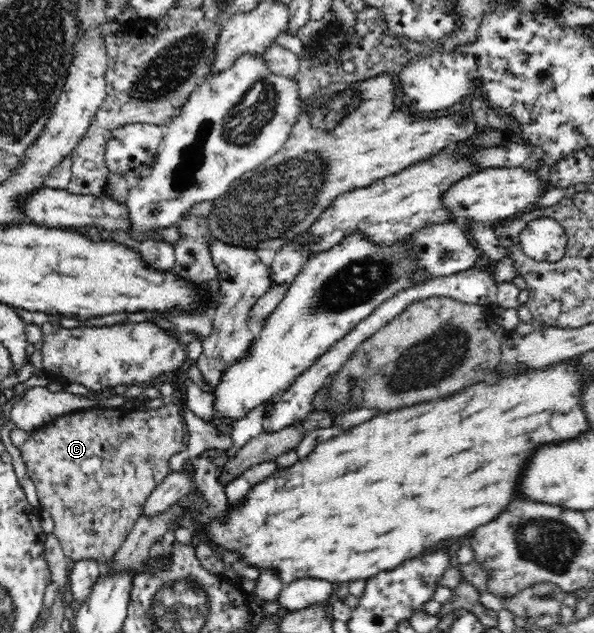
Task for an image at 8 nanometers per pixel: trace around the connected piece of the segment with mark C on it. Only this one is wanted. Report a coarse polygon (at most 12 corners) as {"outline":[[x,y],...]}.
{"outline":[[170,401],[18,447],[68,559],[104,567],[184,450]]}

